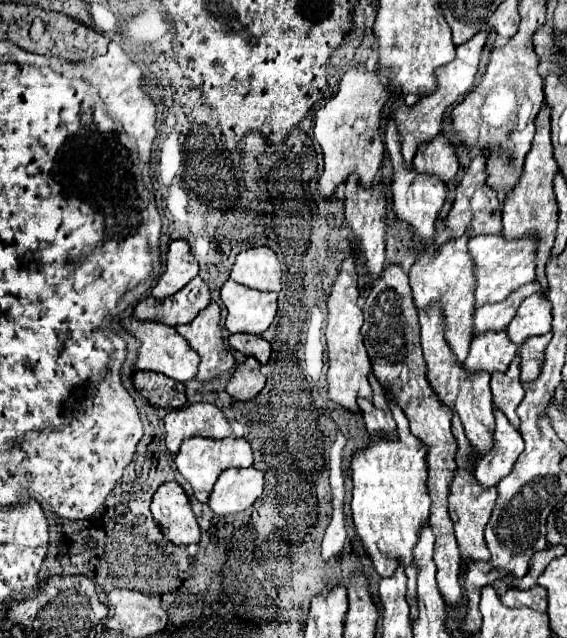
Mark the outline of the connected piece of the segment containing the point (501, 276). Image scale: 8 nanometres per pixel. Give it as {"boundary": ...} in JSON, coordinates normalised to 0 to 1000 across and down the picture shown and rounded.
{"boundary":[[[887,367],[838,370],[827,376],[827,398],[838,411],[838,483],[891,470],[915,448],[944,439],[944,376],[887,376]]]}

